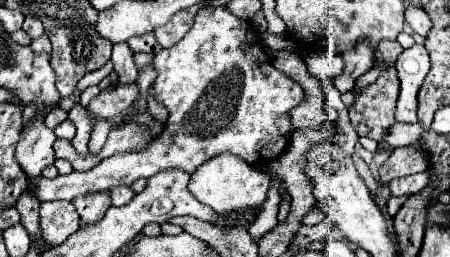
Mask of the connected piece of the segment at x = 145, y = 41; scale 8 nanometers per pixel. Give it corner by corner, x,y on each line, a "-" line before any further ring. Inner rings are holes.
150,33
144,36
132,37
127,41
131,51
147,51
147,53
159,53
163,47
157,43
154,33

